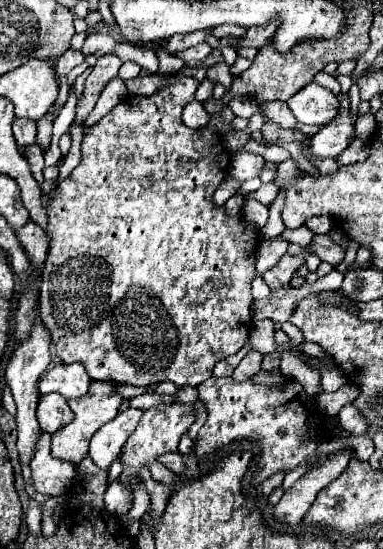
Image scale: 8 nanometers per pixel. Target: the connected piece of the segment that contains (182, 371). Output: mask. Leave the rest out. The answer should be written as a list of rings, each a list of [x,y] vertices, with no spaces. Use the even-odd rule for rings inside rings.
[[[175,78],[163,90],[151,96],[129,96],[117,104],[109,114],[105,114],[97,124],[87,128],[81,144],[81,164],[51,192],[53,200],[49,204],[49,256],[43,268],[43,284],[39,294],[39,318],[43,326],[51,332],[51,342],[61,362],[79,362],[87,368],[91,380],[109,380],[113,384],[131,384],[131,386],[149,386],[153,382],[171,380],[177,386],[199,386],[203,380],[213,376],[217,362],[239,352],[249,340],[249,326],[245,320],[251,320],[251,282],[255,278],[255,250],[257,250],[257,230],[243,220],[243,216],[227,218],[223,208],[213,206],[211,196],[217,186],[227,176],[231,162],[229,152],[225,150],[221,136],[213,134],[209,128],[187,128],[181,120],[183,108],[195,98],[199,80],[195,78]]]

